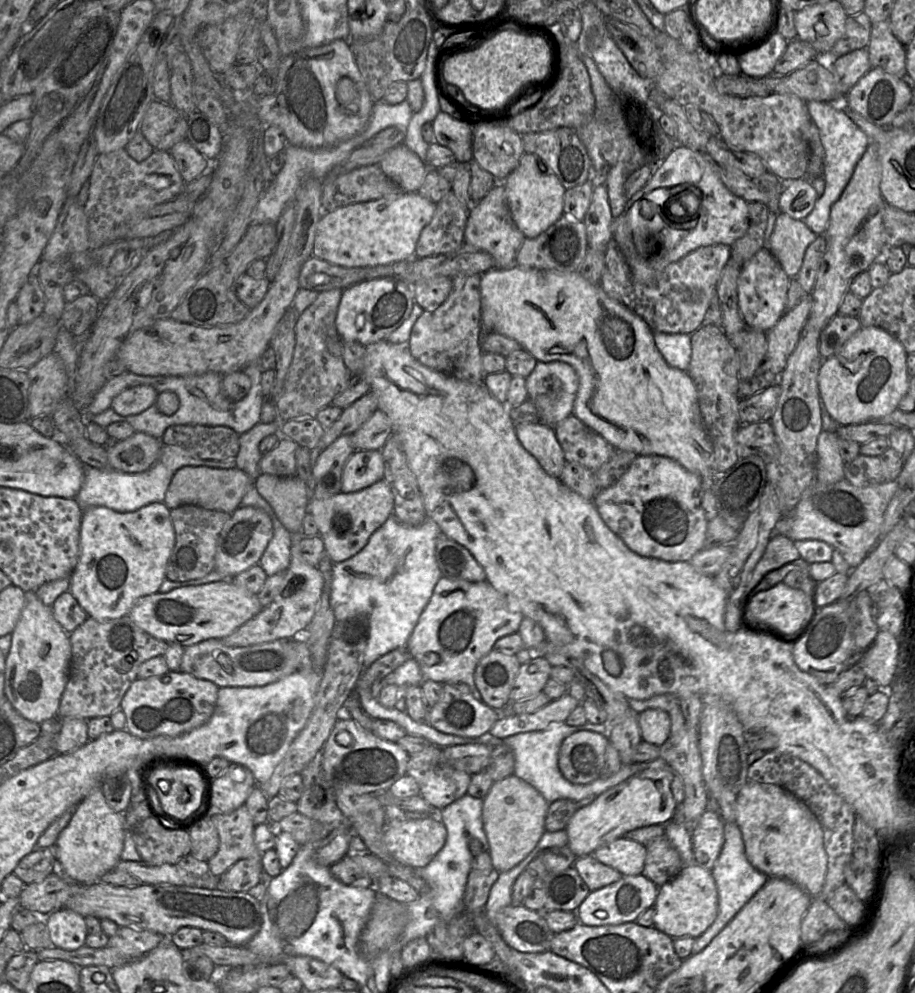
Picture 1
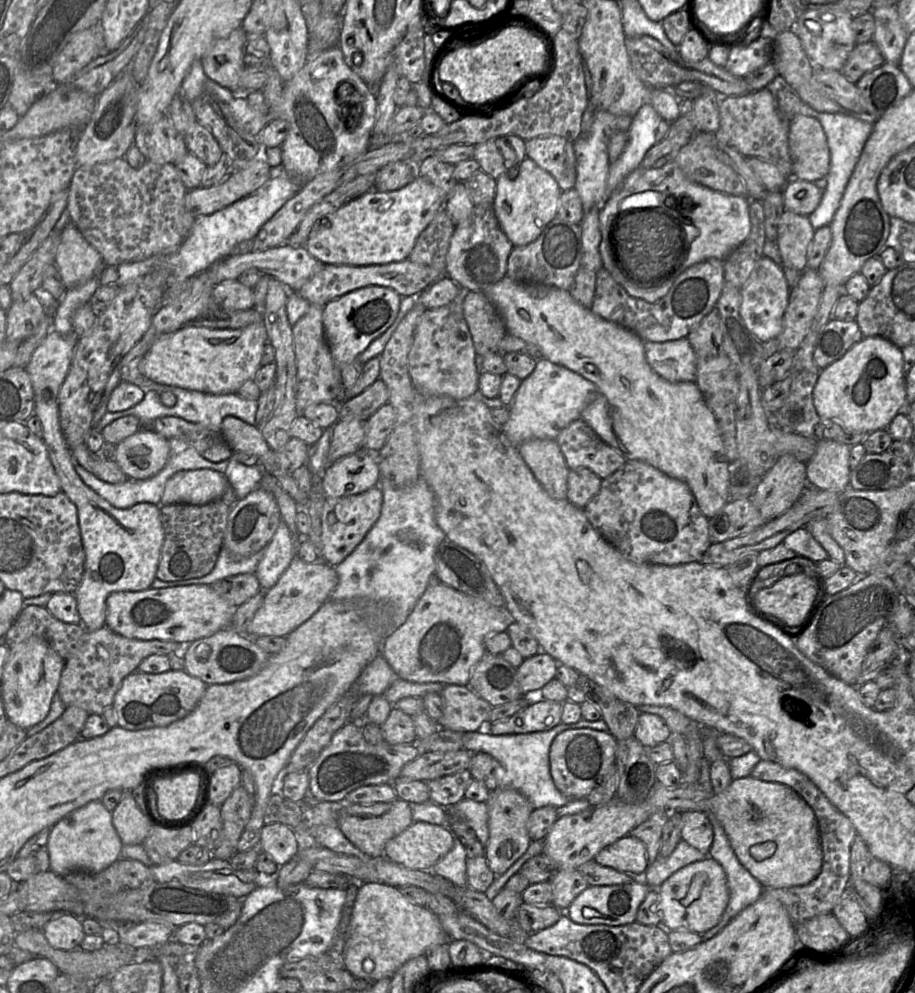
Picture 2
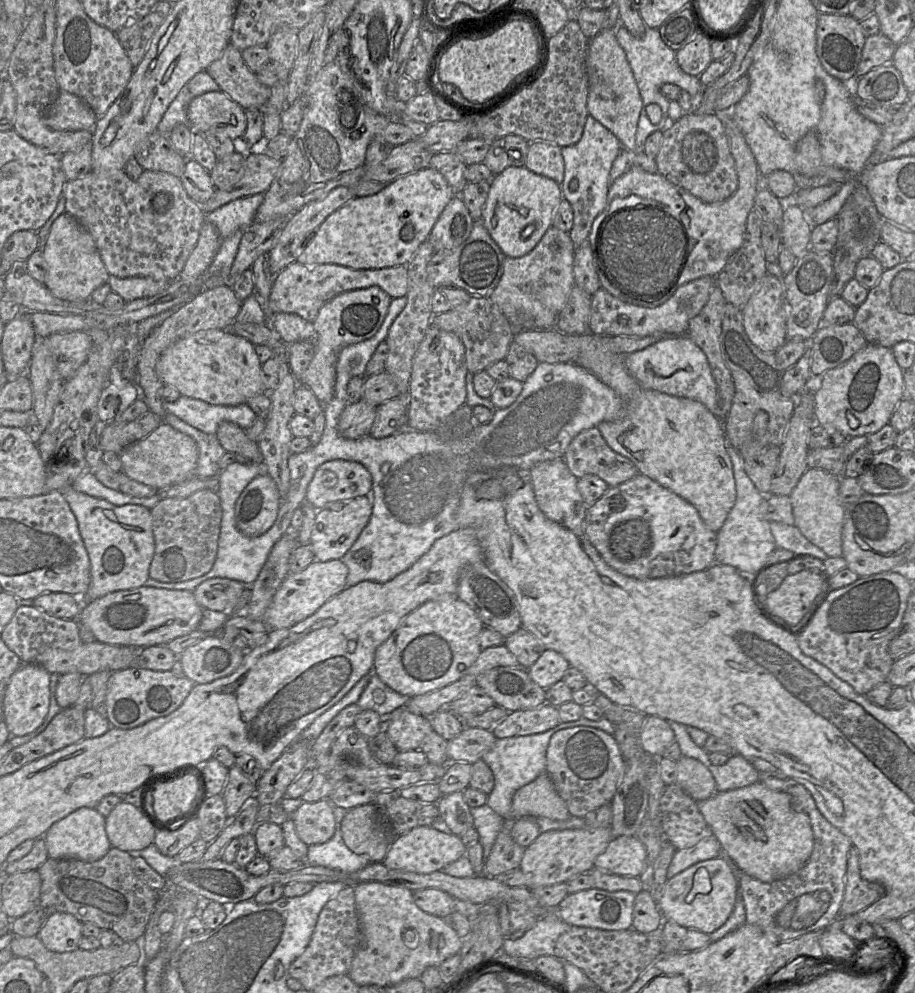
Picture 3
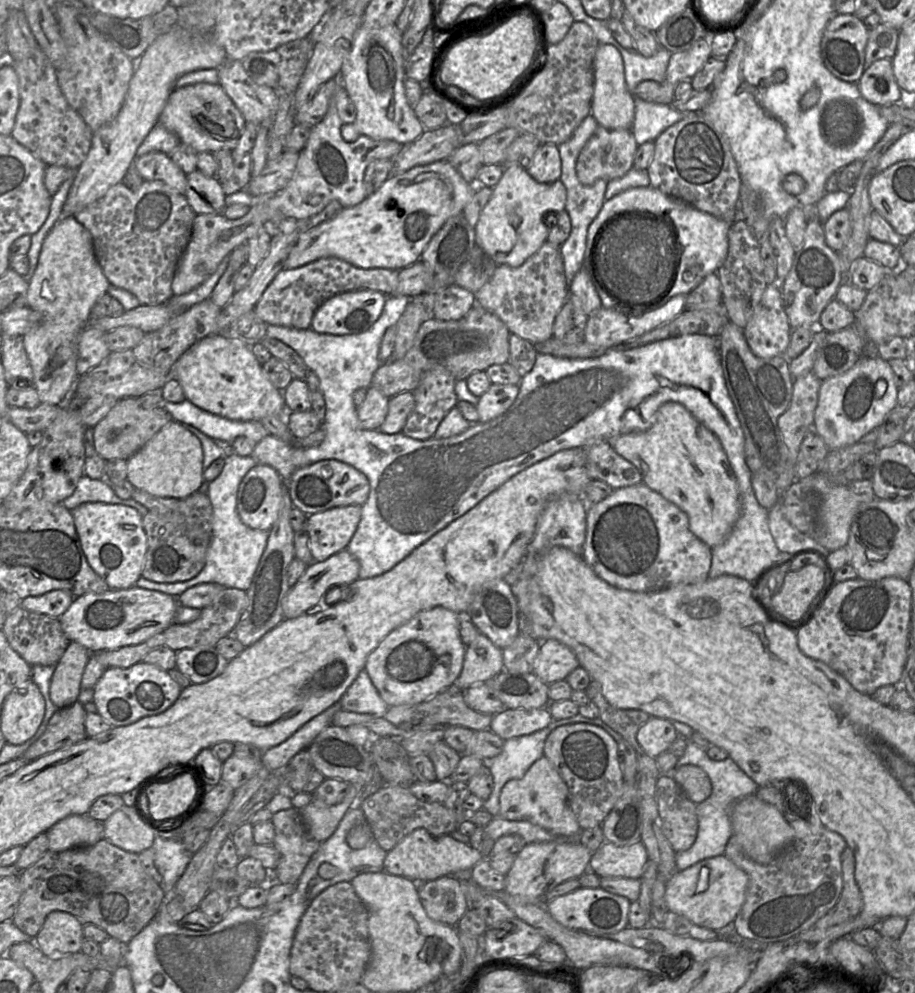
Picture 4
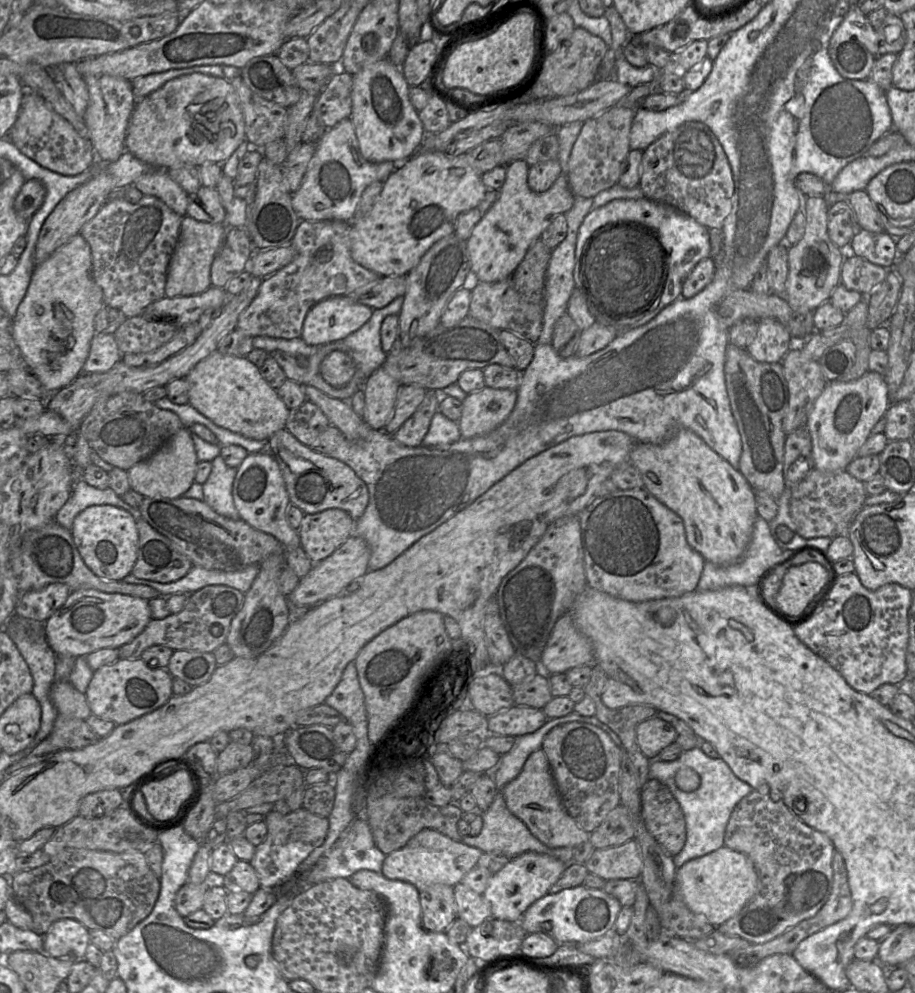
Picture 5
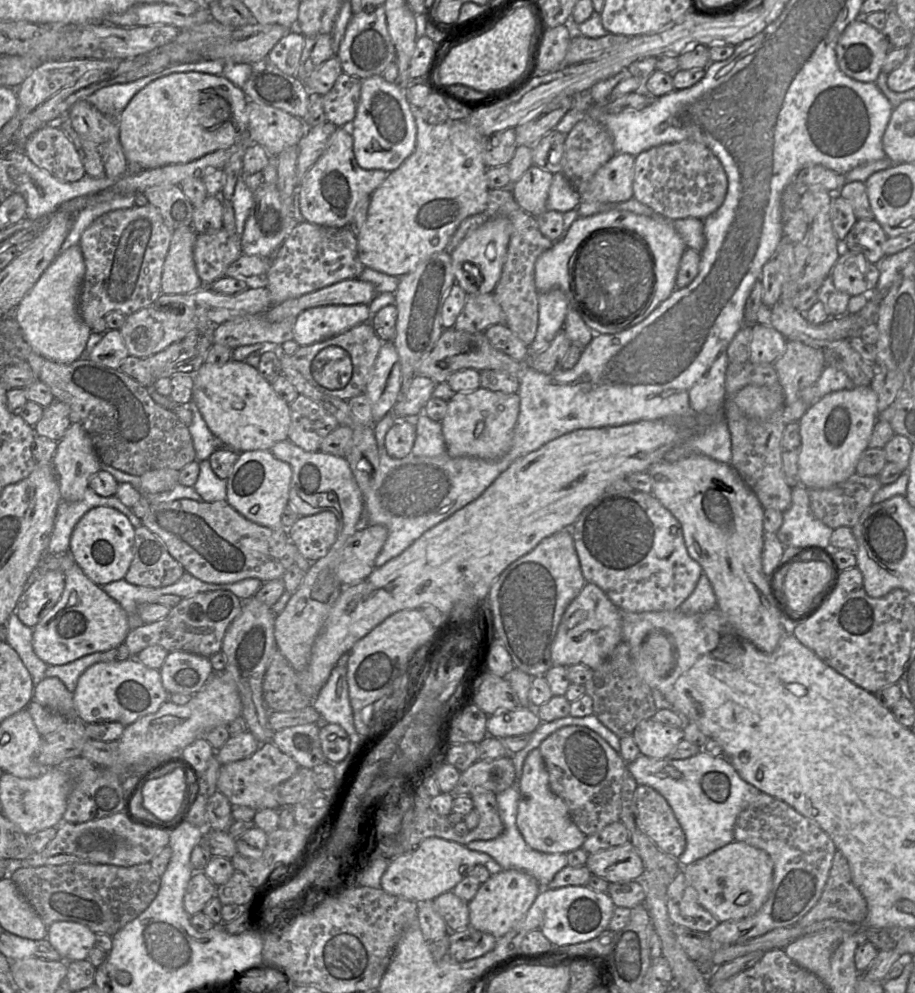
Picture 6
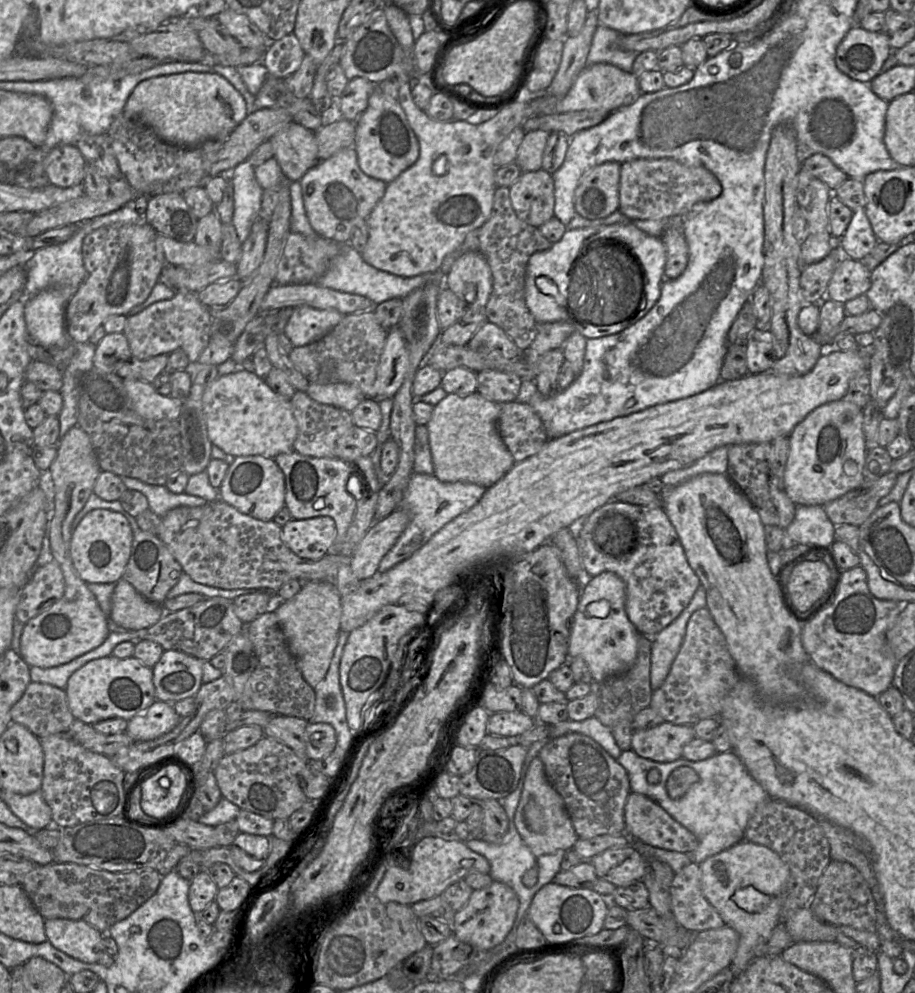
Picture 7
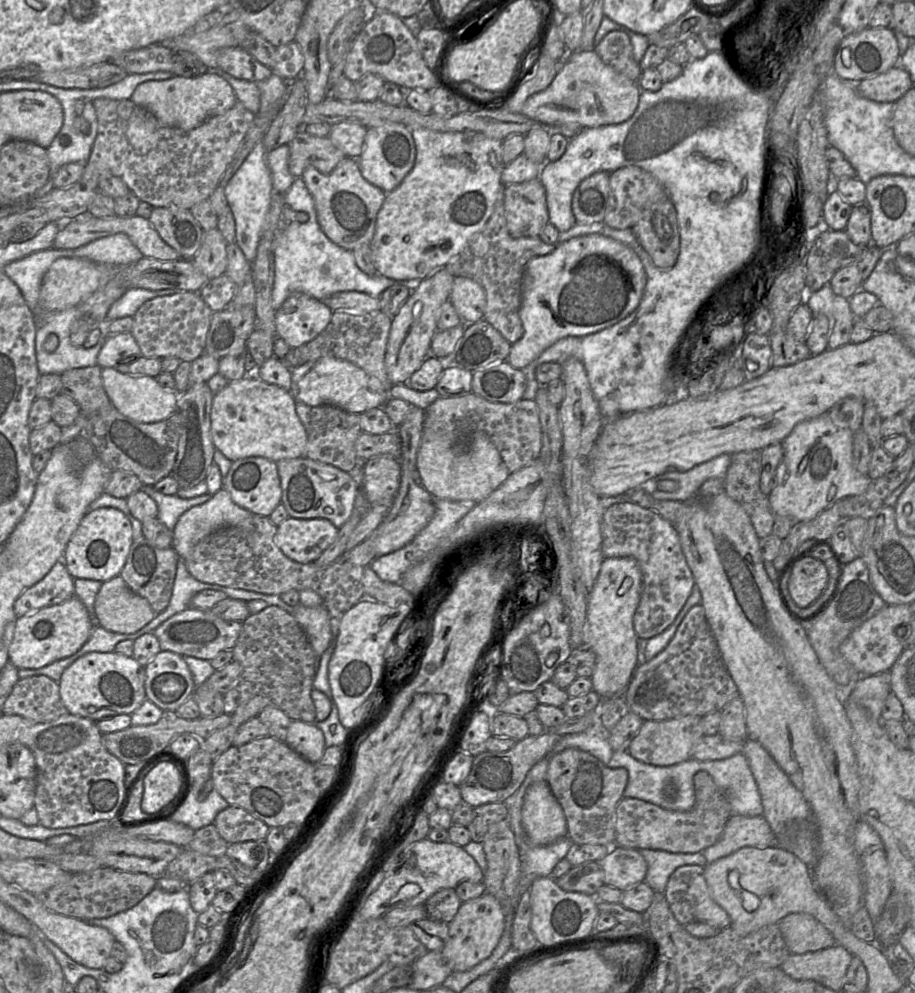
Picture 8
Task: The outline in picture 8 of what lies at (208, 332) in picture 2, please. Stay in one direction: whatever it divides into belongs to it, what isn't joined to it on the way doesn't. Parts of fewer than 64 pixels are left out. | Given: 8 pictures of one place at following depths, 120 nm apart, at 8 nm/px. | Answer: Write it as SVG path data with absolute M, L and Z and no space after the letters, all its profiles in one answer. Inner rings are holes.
M243 377L229 381L221 391L213 394L210 421L215 449L232 462L248 457L264 457L274 462L304 457L307 434L297 415L295 399L289 391L260 378Z

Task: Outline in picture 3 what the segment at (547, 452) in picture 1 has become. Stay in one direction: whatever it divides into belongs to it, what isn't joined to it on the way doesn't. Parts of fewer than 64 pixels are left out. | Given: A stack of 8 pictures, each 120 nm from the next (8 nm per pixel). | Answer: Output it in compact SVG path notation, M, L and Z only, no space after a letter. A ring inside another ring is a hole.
M564 459L540 462L533 466L527 474L533 487L536 502L543 514L549 520L576 534L584 533L587 504L579 492L578 478L570 472Z

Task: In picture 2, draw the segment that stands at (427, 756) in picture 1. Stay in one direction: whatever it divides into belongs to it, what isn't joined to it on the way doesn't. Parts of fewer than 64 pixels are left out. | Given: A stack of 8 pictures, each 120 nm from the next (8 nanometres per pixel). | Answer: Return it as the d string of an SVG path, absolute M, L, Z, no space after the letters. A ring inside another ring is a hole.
M464 769L452 775L428 781L430 801L445 809L452 807L464 798L471 780L469 769Z

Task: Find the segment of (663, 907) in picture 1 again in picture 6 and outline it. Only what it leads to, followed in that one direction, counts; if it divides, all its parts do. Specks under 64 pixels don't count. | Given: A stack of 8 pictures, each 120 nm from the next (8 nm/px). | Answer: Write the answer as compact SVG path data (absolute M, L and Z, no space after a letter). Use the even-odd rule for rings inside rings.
M733 841L704 858L682 866L681 871L696 890L700 905L720 923L746 918L763 906L772 887L773 862L765 851Z

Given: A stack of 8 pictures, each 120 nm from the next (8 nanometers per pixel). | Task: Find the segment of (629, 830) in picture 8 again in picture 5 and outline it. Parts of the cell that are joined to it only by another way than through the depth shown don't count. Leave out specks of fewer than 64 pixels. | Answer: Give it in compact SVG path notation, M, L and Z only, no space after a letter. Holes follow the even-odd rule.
M649 779L641 789L641 820L655 840L671 856L686 842L686 822L679 802L657 779Z

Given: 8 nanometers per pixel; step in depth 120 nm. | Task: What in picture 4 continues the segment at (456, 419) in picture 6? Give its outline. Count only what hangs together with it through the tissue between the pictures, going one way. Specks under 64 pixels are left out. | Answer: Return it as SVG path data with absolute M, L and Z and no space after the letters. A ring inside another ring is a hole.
M491 384L476 404L479 423L489 422L504 414L514 403L518 393L519 385Z

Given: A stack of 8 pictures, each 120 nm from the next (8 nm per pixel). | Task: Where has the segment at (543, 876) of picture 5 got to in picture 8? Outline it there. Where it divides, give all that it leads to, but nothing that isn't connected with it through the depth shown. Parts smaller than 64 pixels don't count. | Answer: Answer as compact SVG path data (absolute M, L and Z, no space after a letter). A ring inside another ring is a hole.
M485 893L462 903L448 926L448 939L441 953L452 972L467 971L487 959L497 947L505 928L504 908L493 895Z

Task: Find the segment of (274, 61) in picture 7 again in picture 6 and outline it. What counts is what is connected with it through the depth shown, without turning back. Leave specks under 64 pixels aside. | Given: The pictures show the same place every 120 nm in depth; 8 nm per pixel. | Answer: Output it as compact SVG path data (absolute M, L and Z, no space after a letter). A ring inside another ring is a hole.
M293 29L276 43L266 59L285 74L296 77L304 44L305 36Z

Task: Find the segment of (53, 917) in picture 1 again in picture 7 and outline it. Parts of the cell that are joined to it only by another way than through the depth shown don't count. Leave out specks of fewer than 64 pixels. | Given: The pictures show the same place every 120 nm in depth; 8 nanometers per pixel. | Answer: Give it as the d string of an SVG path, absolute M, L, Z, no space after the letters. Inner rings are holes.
M63 918L44 922L47 940L58 950L84 963L97 963L104 951L104 934L82 920Z

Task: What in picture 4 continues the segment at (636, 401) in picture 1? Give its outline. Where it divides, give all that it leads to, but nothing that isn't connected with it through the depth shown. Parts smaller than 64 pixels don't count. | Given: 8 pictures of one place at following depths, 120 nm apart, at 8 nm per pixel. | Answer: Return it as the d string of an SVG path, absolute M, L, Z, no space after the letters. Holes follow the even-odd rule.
M666 402L649 429L609 441L619 455L638 469L646 486L687 514L689 529L697 538L711 548L727 538L741 512L736 478L718 438L687 408Z

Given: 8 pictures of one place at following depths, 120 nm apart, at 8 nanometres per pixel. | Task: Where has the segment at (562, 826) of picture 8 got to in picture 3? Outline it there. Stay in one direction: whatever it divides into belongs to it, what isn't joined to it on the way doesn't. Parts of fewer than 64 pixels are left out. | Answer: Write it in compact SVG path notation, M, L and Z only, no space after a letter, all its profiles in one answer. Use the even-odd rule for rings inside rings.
M547 772L514 793L511 818L514 820L521 817L545 817L551 820L565 820L570 817L564 800Z

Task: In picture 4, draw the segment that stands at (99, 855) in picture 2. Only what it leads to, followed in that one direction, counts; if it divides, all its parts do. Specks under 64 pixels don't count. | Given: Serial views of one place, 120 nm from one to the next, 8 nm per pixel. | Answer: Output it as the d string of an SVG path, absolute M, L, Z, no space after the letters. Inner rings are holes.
M70 815L54 824L46 834L49 850L60 852L96 844L104 838L104 825L88 815Z

